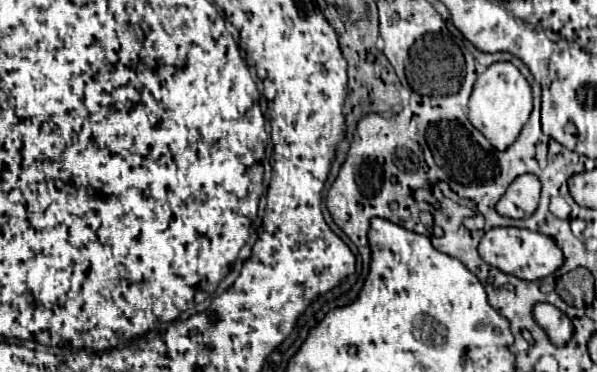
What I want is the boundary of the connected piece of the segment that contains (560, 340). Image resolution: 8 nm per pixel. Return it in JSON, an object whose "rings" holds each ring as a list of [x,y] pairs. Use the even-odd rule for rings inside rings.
{"rings":[[[537,304],[533,314],[537,324],[545,330],[545,334],[555,346],[565,346],[571,340],[573,324],[561,310],[551,304]]]}

